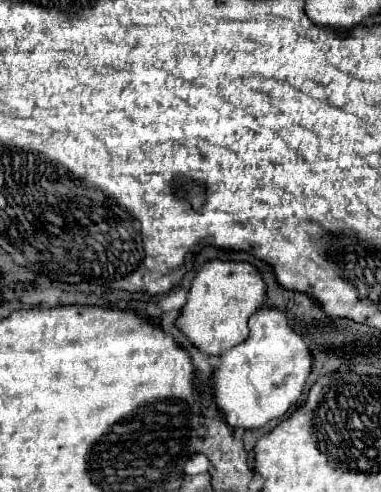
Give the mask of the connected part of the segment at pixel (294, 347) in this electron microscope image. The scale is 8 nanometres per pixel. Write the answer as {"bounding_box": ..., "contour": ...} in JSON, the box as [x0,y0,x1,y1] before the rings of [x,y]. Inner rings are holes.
{"bounding_box":[211,306,313,428],"contour":[[[271,306],[259,308],[249,320],[249,328],[251,328],[251,334],[243,344],[221,354],[221,362],[215,368],[215,374],[211,380],[215,402],[219,410],[223,412],[225,420],[229,422],[229,426],[233,428],[261,428],[271,420],[283,418],[287,410],[299,400],[305,380],[311,374],[311,366],[313,366],[313,354],[309,352],[309,348],[303,344],[299,334],[289,324],[287,310],[279,310]]]}

